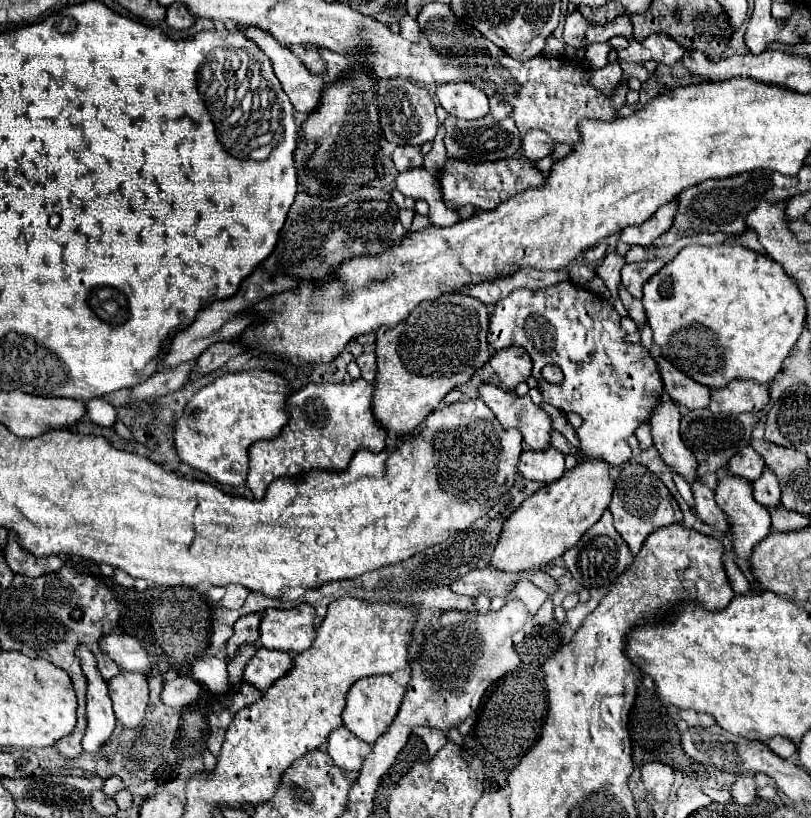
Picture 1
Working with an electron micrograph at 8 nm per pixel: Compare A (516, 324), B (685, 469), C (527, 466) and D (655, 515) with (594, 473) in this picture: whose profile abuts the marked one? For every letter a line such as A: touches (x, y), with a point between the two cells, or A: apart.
A: touches (602, 461)
B: apart
C: touches (555, 479)
D: touches (612, 489)

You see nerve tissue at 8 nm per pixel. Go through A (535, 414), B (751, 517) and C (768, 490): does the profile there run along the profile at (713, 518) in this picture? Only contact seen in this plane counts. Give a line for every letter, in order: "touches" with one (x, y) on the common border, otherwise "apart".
A: apart
B: touches (722, 511)
C: apart

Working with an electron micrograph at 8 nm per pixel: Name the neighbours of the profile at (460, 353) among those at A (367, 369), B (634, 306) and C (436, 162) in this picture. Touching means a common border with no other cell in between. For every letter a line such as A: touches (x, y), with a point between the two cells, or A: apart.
A: touches (375, 364)
B: apart
C: apart

